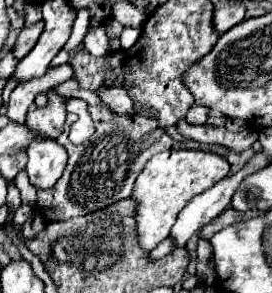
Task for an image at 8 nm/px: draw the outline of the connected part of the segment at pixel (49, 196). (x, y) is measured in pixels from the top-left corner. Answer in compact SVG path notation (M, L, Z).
M91 107L91 115L95 121L95 134L91 137L91 141L87 141L87 145L71 143L68 138L71 123L77 121L78 117L74 113L68 113L66 116L64 130L57 138L57 142L63 145L68 153L66 168L55 187L37 193L37 203L35 203L35 207L43 213L47 221L65 221L71 217L87 215L129 197L133 193L137 175L143 171L151 155L173 147L173 139L167 133L163 133L163 137L155 145L141 149L139 137L159 127L155 119L141 115L133 117L117 115L111 109L101 109L101 107Z

